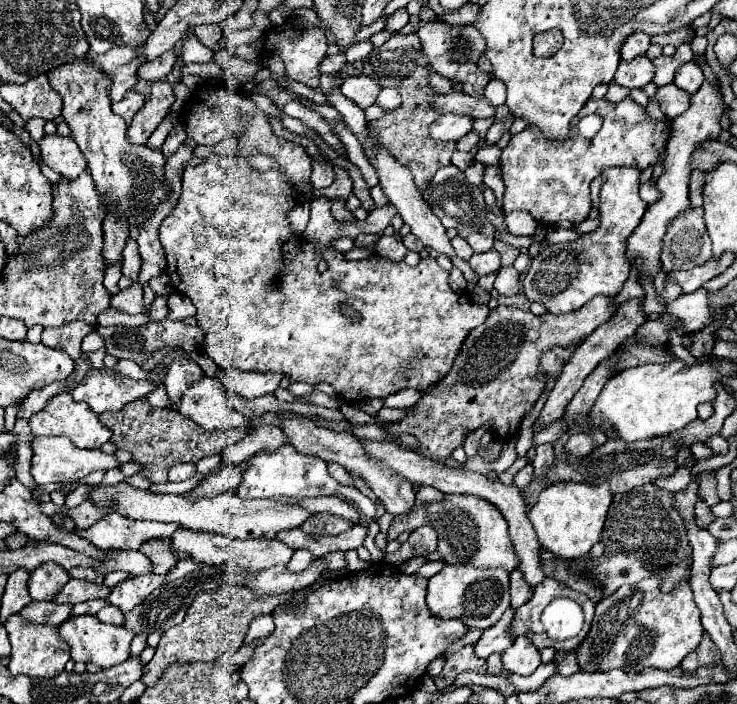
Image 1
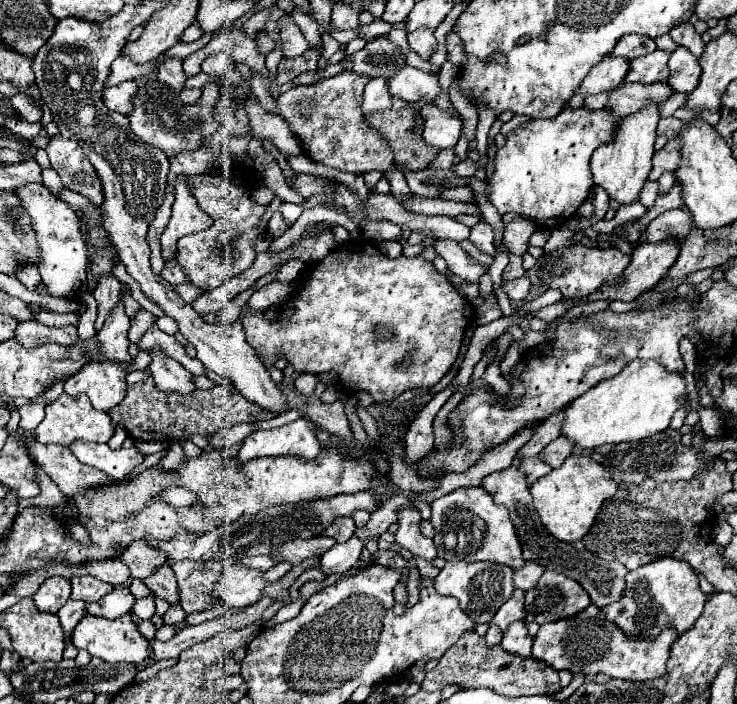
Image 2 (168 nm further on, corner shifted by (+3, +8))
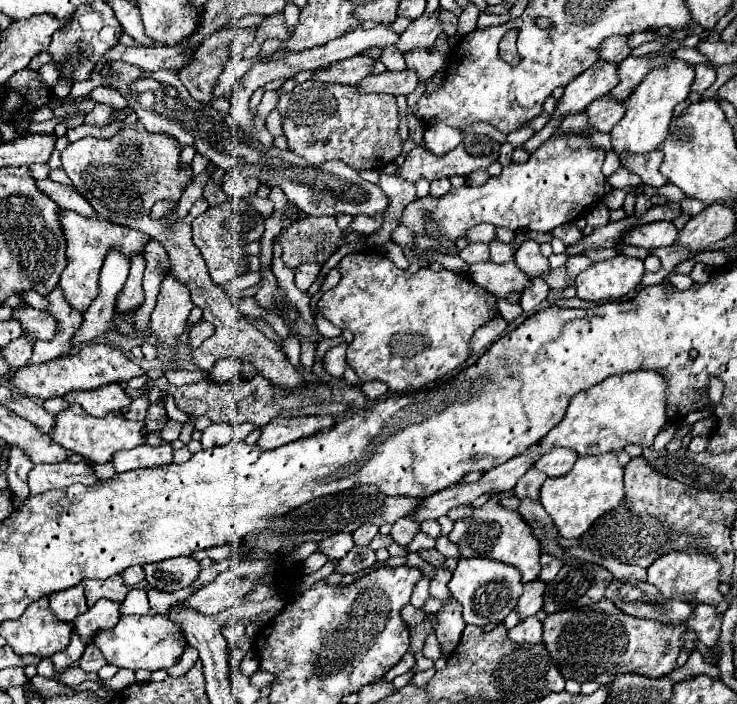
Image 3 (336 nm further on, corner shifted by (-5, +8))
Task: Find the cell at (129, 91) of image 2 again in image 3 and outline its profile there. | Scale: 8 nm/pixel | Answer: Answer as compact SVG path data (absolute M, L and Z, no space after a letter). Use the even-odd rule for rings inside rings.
M98 103L98 105L92 109L92 113L86 115L84 123L86 123L86 125L92 125L92 127L104 127L104 125L108 125L108 123L112 121L112 111L114 111L114 109L112 109L110 105Z

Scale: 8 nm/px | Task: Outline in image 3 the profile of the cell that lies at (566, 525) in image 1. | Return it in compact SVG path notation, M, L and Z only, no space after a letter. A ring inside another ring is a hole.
M604 453L596 457L578 457L572 471L562 477L546 479L540 489L540 503L552 517L558 533L568 539L582 537L588 527L606 511L614 509L624 497L624 469L618 463L616 453Z

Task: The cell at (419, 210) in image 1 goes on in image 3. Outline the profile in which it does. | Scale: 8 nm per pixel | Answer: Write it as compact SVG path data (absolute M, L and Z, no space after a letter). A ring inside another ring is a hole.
M492 261L476 263L470 265L468 275L472 281L500 299L506 299L508 293L522 293L532 285L528 275L524 275L524 271L520 271L514 261L504 265L494 265Z

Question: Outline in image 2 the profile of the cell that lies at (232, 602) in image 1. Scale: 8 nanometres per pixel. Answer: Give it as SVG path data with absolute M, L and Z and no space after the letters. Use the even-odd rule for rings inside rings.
M178 561L172 569L178 579L180 605L184 611L196 613L216 607L212 593L222 573L220 561Z

